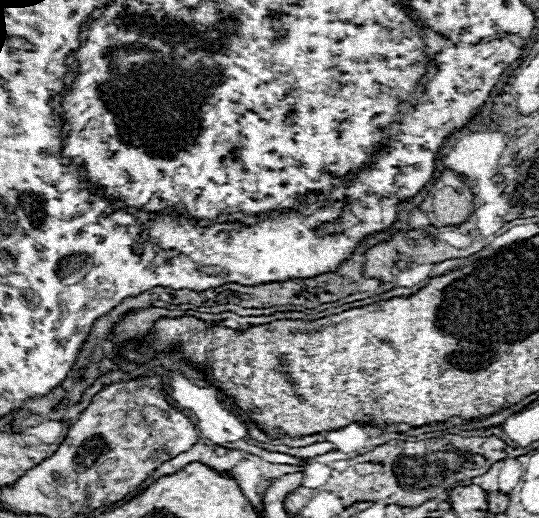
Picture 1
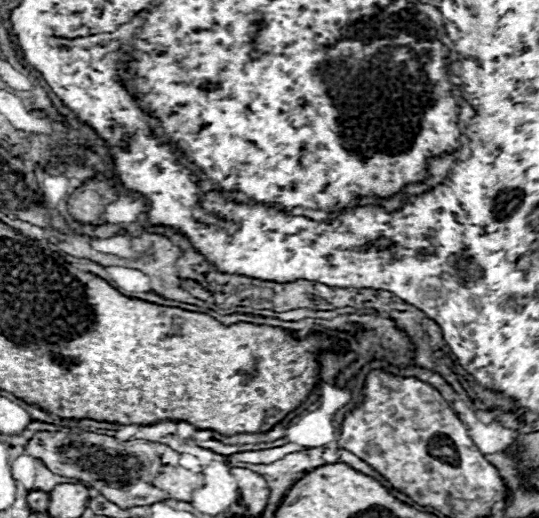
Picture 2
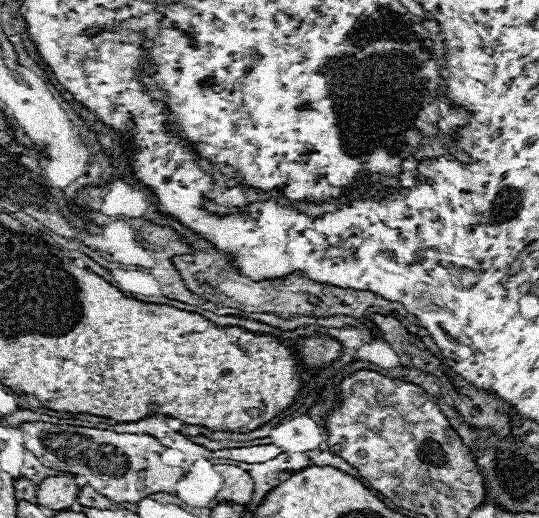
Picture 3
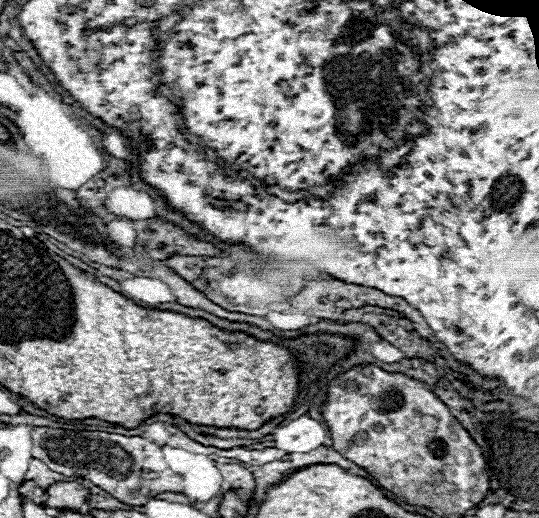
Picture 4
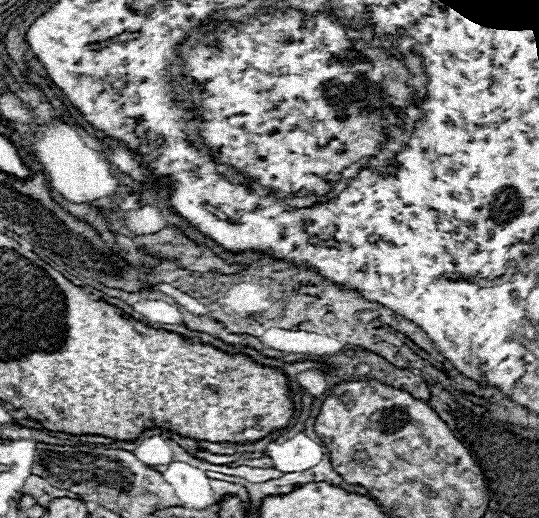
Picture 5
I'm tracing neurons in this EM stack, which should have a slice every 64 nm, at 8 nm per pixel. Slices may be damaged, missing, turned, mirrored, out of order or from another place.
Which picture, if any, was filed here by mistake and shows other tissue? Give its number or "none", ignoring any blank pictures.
none

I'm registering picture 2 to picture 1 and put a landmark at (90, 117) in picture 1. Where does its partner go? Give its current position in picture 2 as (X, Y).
(448, 117)

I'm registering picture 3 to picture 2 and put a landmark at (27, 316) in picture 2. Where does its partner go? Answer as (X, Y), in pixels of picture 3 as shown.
(23, 309)

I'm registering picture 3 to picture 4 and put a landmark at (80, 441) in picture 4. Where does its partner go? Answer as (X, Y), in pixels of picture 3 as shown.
(72, 435)

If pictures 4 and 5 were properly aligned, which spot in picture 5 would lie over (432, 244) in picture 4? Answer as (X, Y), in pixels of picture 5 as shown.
(434, 262)

